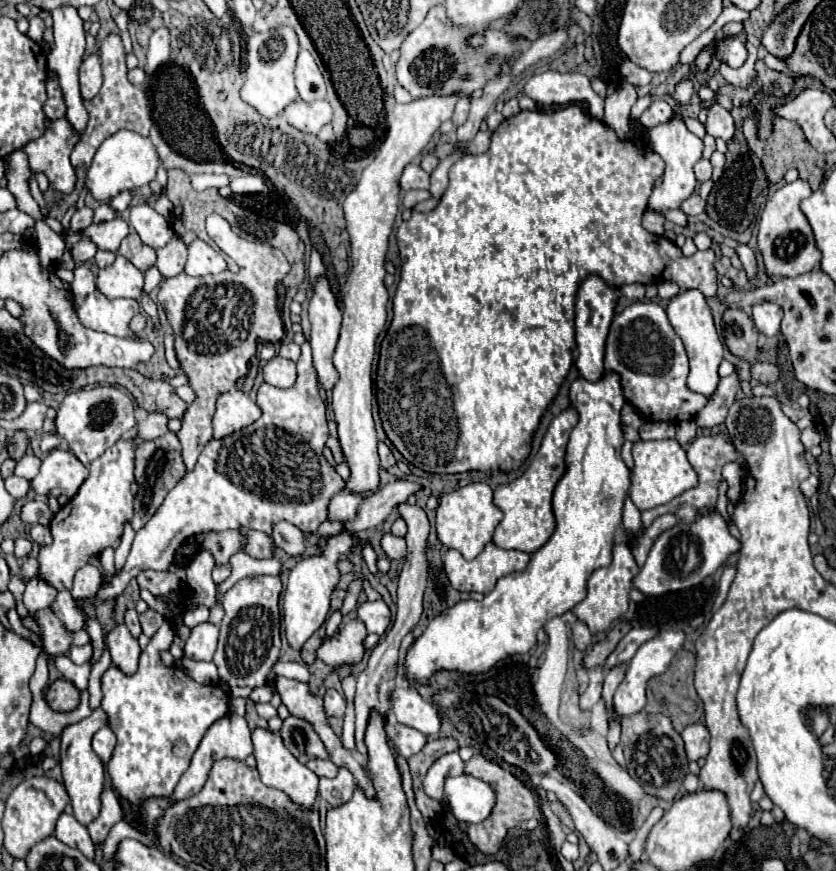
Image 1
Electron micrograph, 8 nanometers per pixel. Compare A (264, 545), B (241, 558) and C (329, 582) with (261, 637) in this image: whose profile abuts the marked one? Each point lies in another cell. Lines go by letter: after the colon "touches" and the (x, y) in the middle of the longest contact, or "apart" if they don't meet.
A: apart
B: touches (246, 577)
C: touches (280, 612)

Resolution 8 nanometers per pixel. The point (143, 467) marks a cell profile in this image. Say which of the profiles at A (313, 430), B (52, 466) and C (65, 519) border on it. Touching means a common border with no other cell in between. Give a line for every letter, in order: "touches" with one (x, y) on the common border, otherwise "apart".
A: touches (161, 502)
B: apart
C: touches (134, 460)

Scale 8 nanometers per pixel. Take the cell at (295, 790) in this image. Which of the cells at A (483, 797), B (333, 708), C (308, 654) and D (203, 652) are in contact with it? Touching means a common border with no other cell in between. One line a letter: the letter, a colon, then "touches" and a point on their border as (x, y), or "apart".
A: apart
B: apart
C: apart
D: apart

